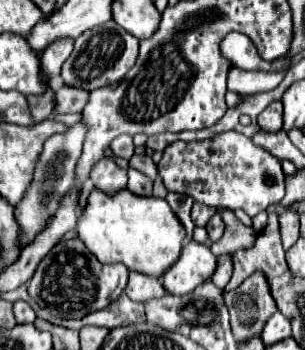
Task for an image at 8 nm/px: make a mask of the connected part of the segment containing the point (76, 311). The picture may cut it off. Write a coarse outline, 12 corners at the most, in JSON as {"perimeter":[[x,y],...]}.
{"perimeter":[[80,239],[56,243],[28,283],[56,317],[78,319],[124,291]]}

